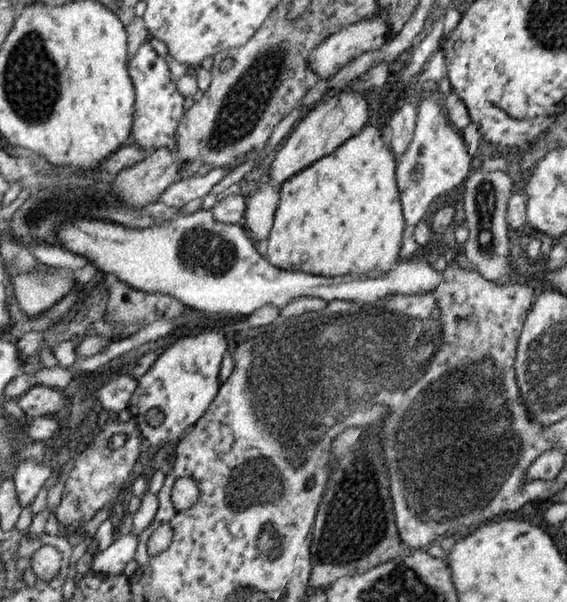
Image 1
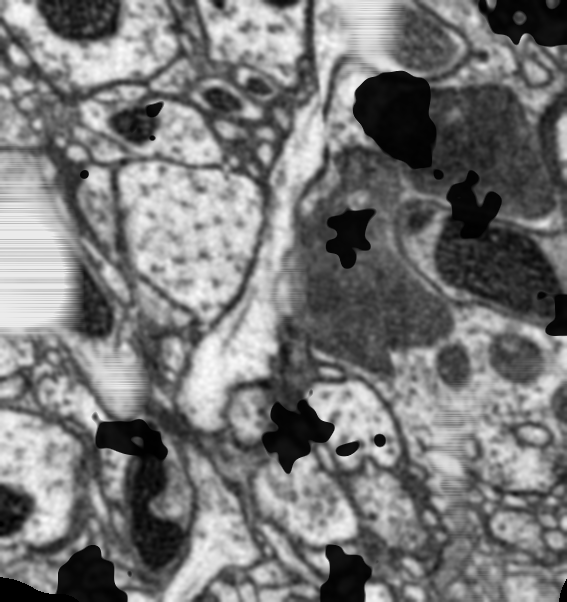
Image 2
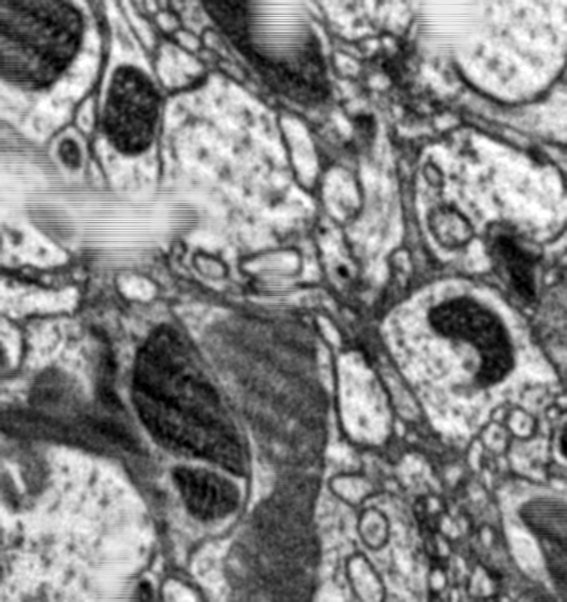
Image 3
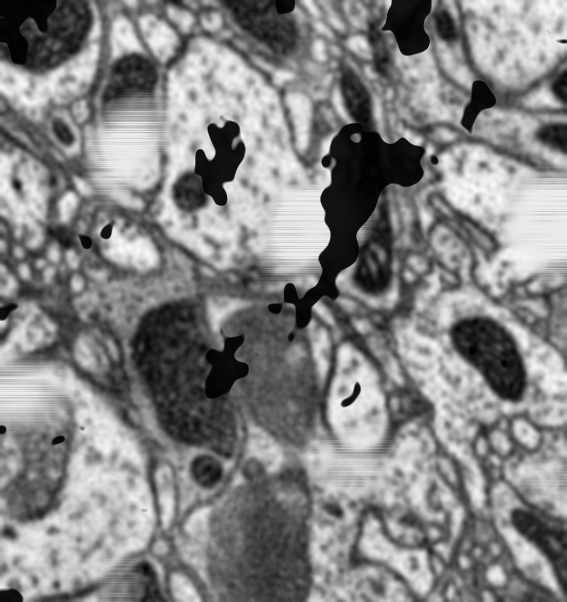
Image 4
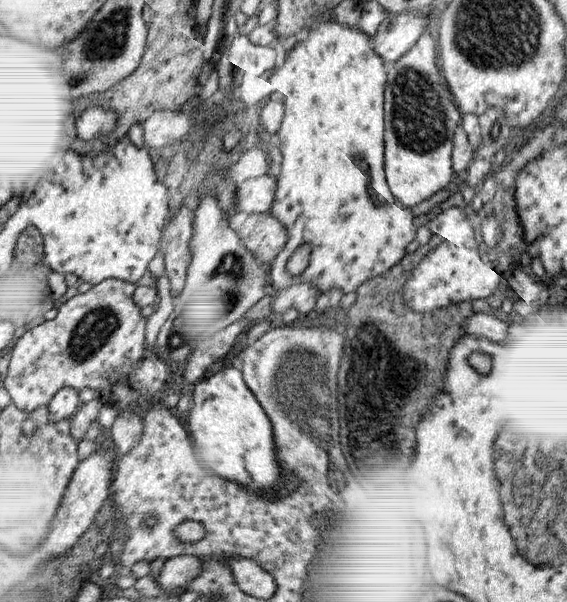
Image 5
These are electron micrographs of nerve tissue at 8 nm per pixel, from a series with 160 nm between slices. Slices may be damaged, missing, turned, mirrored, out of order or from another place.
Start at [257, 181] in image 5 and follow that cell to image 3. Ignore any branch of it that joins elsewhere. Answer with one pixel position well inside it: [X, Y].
[340, 195]

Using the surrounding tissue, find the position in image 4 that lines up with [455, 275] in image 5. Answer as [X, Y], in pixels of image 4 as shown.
[121, 248]

